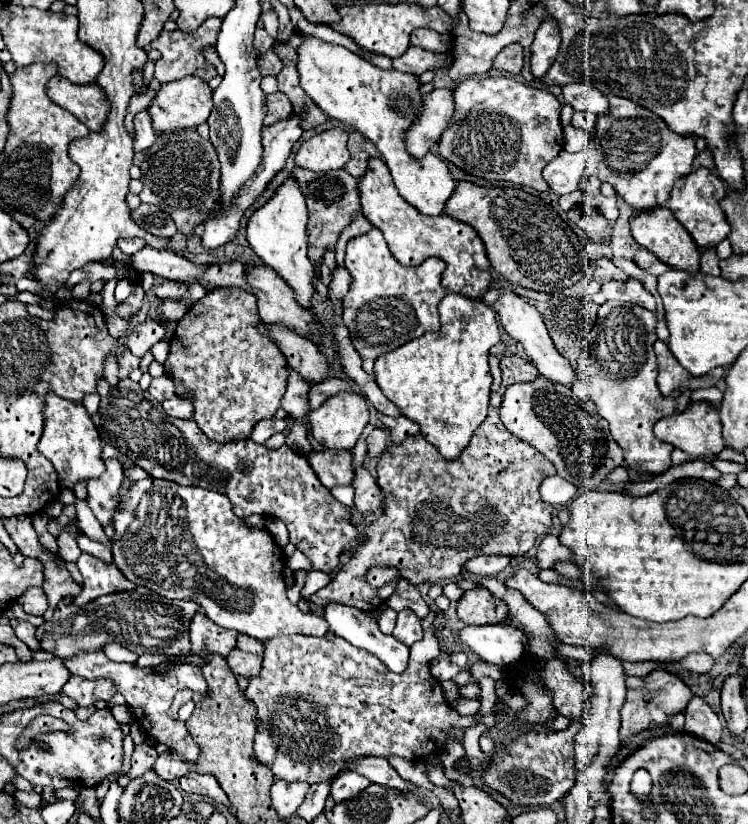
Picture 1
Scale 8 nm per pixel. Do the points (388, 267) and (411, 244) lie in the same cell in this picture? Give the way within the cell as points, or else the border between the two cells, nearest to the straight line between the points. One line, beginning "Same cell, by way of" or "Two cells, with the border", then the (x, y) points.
Two cells, with the border (373, 227), (382, 231), (392, 256), (402, 266), (420, 266), (420, 264), (423, 264), (431, 257), (439, 258), (446, 264)

